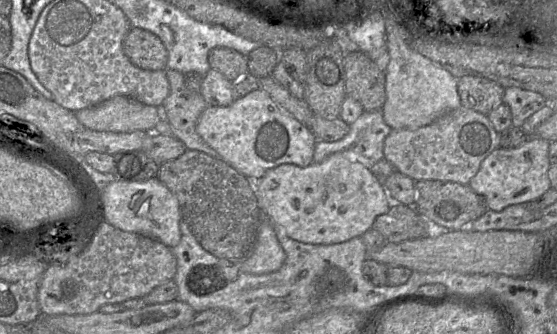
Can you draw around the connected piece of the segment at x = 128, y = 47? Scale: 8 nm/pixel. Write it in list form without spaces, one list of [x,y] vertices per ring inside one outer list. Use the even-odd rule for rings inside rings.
[[[131,27],[123,41],[123,50],[130,62],[142,70],[168,69],[168,51],[160,38],[150,31]]]

